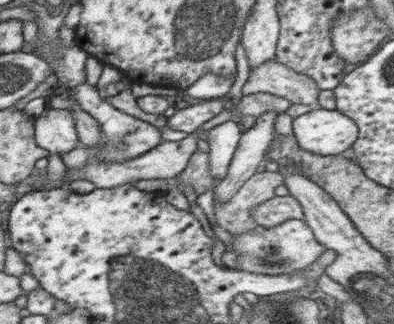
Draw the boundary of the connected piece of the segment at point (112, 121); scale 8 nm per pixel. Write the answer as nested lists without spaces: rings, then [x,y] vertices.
[[[86,83],[69,88],[71,96],[79,103],[79,106],[89,113],[94,119],[98,120],[101,131],[102,149],[97,150],[96,147],[87,147],[91,157],[98,157],[102,160],[110,160],[110,162],[124,162],[142,156],[144,153],[151,152],[163,141],[160,135],[160,129],[153,124],[140,120],[132,115],[128,115],[106,102],[98,95],[97,86],[91,86]]]

